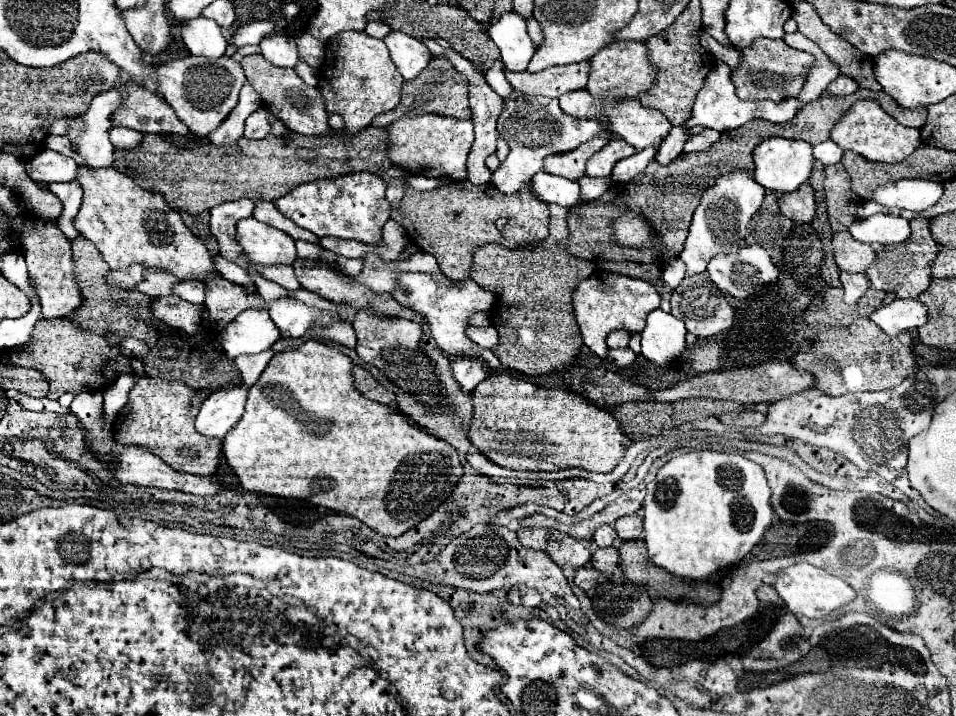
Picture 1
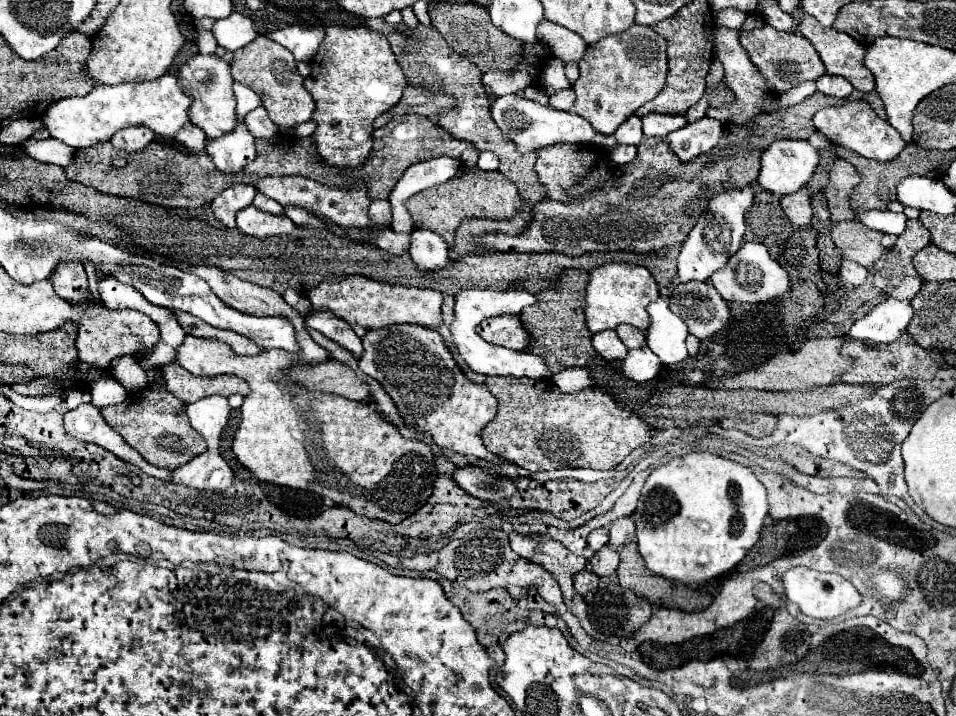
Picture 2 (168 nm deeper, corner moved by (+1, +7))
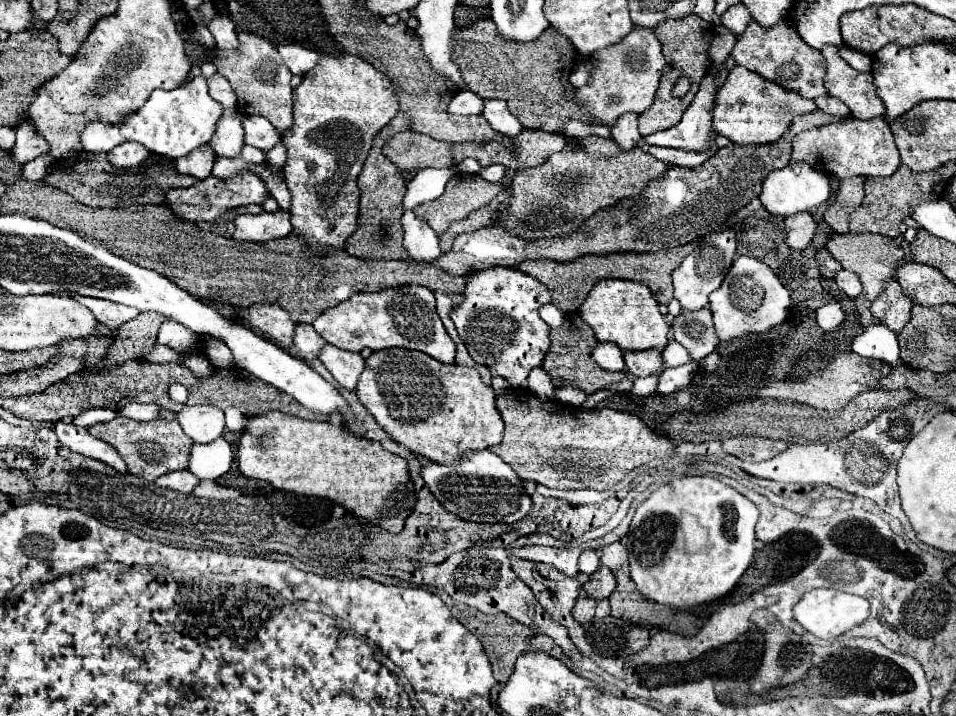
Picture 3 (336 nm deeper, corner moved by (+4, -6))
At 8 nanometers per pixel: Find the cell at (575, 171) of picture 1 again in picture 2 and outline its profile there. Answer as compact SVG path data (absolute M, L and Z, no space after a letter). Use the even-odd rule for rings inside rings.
M632 24L628 30L620 34L606 36L594 44L590 44L582 56L580 64L580 78L572 84L572 90L576 94L574 106L570 108L574 114L584 116L596 132L612 134L628 116L632 116L642 104L656 98L656 94L666 84L666 40L652 32L650 26L638 26Z

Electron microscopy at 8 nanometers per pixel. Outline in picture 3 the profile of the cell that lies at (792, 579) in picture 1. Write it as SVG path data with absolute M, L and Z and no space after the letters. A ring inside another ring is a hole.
M811 589L797 601L797 605L793 607L793 615L803 629L817 635L819 639L835 639L867 619L869 603L863 597L837 589Z

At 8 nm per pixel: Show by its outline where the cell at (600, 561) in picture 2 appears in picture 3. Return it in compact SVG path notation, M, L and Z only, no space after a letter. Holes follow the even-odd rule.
M599 567L595 573L589 575L589 581L583 585L587 597L599 601L599 599L607 599L613 589L615 589L615 575L611 573L611 569Z

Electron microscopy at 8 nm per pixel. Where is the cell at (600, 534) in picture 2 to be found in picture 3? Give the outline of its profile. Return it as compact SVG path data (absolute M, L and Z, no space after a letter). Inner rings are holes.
M587 549L587 551L581 553L581 557L579 557L579 571L581 573L591 575L599 565L601 565L601 561L599 561L599 551L597 549Z

